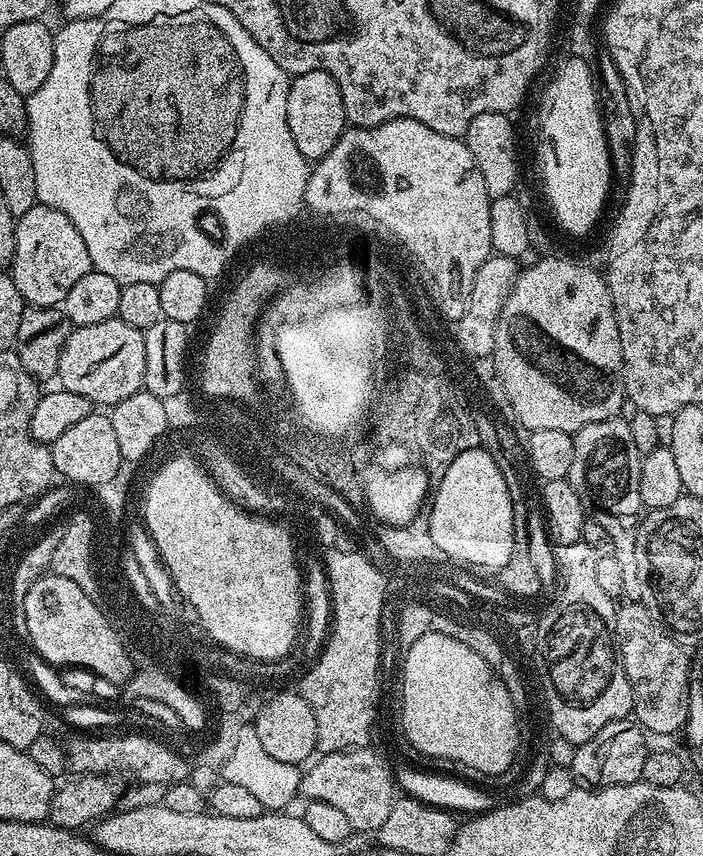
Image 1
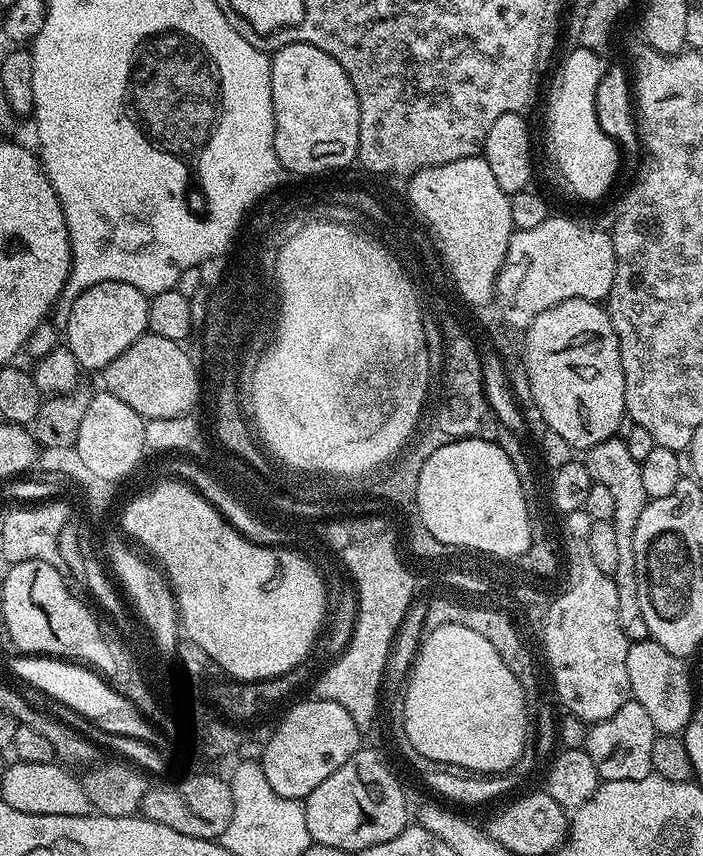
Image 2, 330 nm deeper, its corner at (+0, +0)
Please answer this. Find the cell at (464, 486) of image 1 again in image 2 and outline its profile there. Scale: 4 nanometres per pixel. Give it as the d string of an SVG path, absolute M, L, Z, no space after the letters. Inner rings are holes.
M455 440L434 450L418 477L415 506L424 510L419 518L434 538L454 547L503 550L514 556L522 554L530 546L528 535L532 533L531 520L523 488L510 458L500 449L496 440Z

